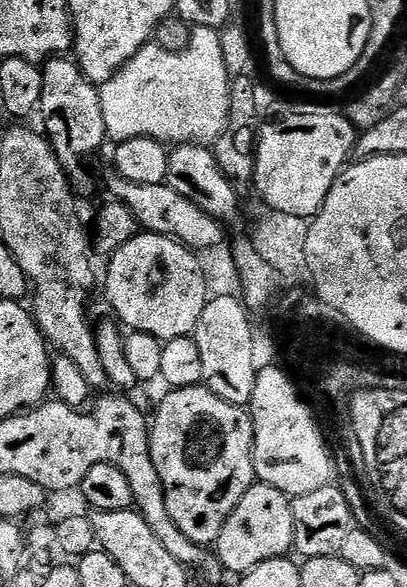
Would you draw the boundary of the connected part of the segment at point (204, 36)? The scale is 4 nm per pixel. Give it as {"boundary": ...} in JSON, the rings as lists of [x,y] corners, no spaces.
{"boundary":[[[194,26],[191,45],[179,53],[167,53],[150,41],[111,81],[100,84],[106,136],[117,143],[131,137],[151,137],[166,145],[212,145],[227,125],[230,86],[216,30]]]}

